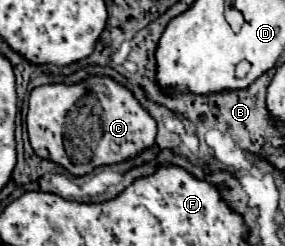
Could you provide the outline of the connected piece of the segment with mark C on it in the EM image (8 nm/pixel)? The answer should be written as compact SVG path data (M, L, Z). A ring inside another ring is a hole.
M92 76L88 86L40 86L30 94L26 128L36 156L50 160L80 178L98 166L122 164L156 144L156 122L132 92L110 78Z

